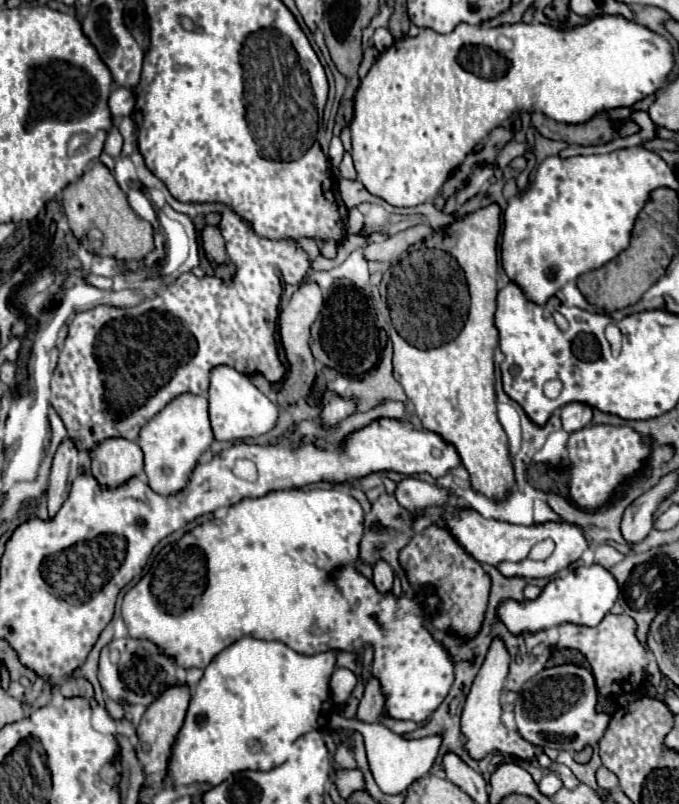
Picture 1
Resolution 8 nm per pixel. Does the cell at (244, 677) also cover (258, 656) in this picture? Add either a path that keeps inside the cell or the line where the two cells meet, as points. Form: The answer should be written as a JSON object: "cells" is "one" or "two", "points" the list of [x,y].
{"cells":"one","points":[[253,666]]}

